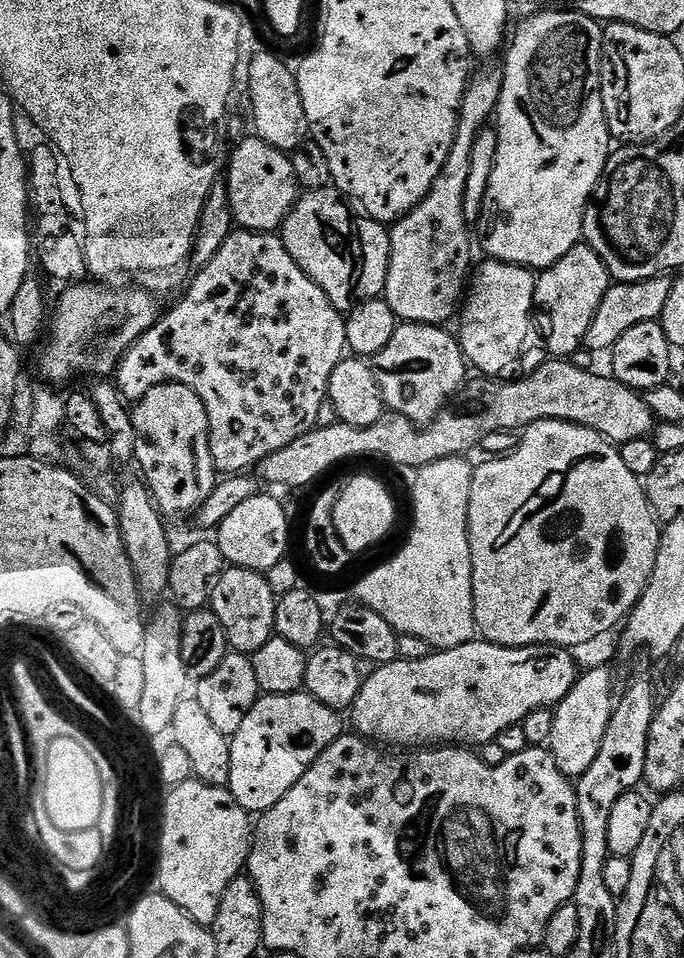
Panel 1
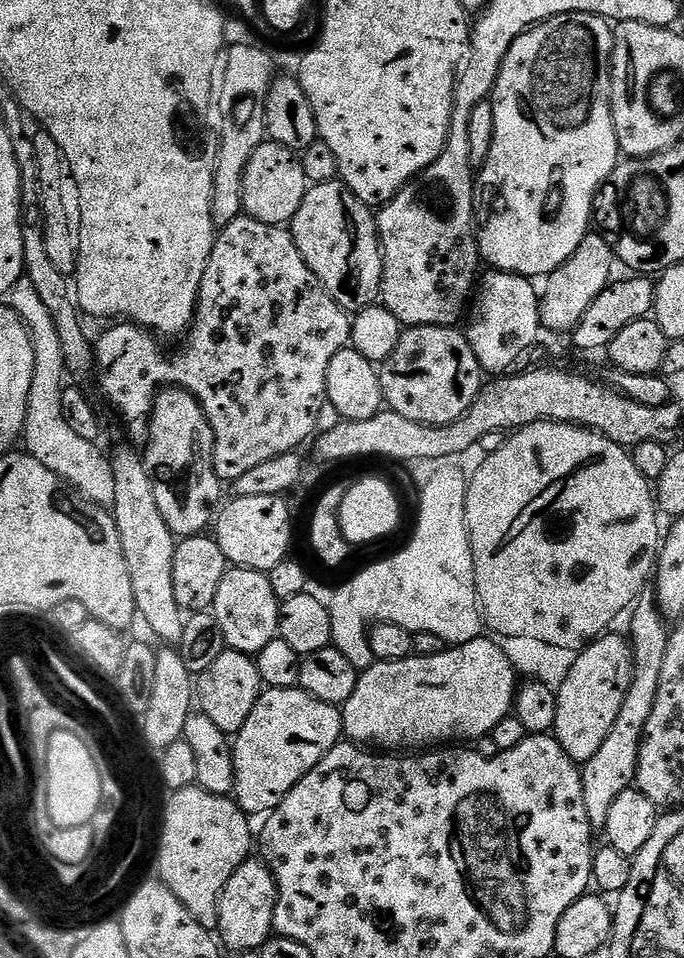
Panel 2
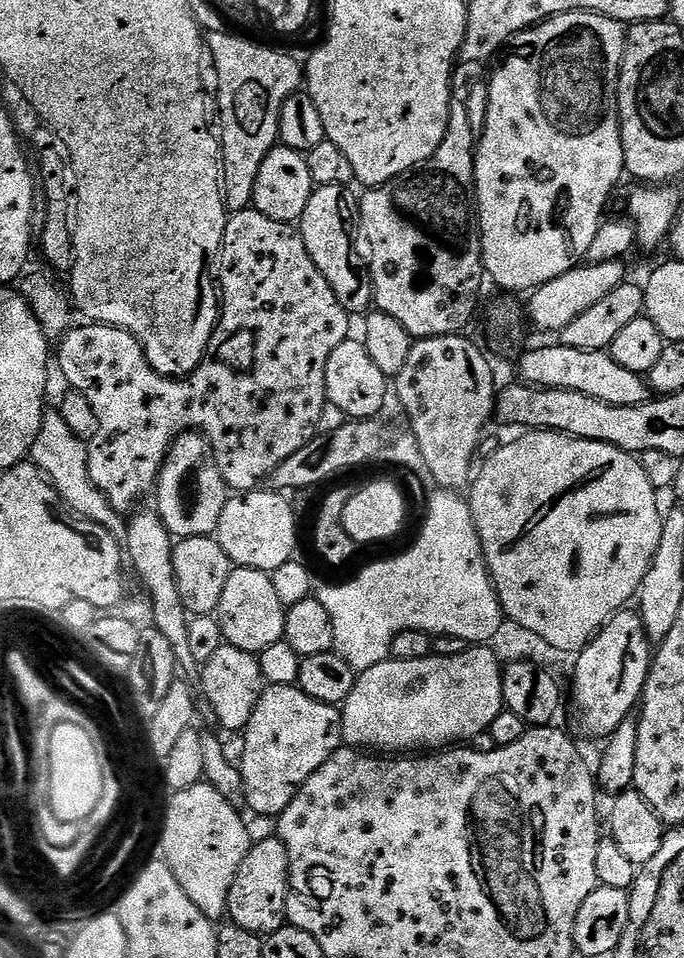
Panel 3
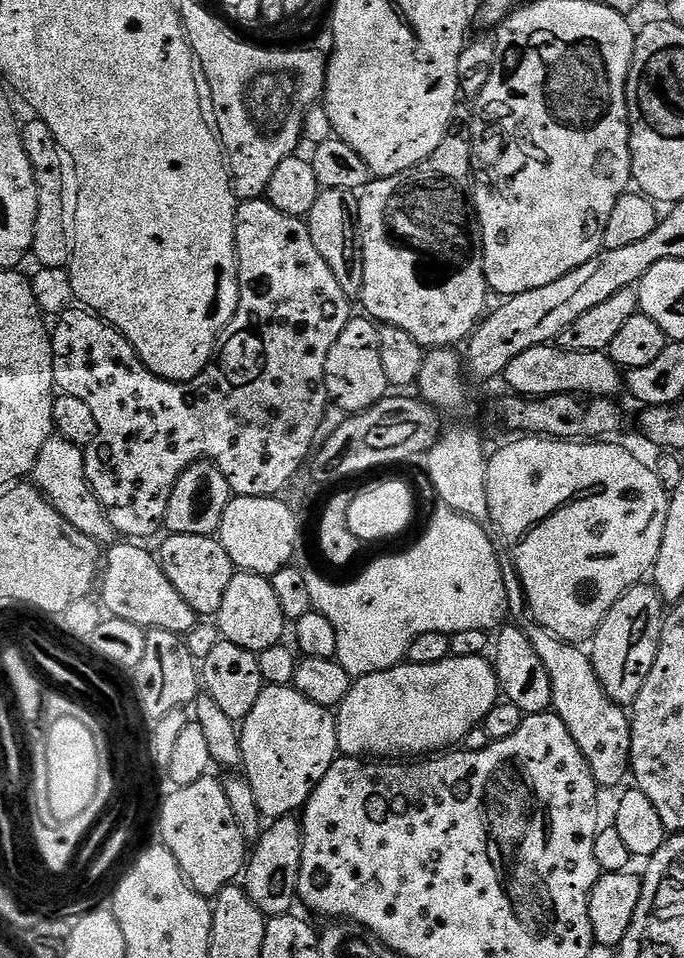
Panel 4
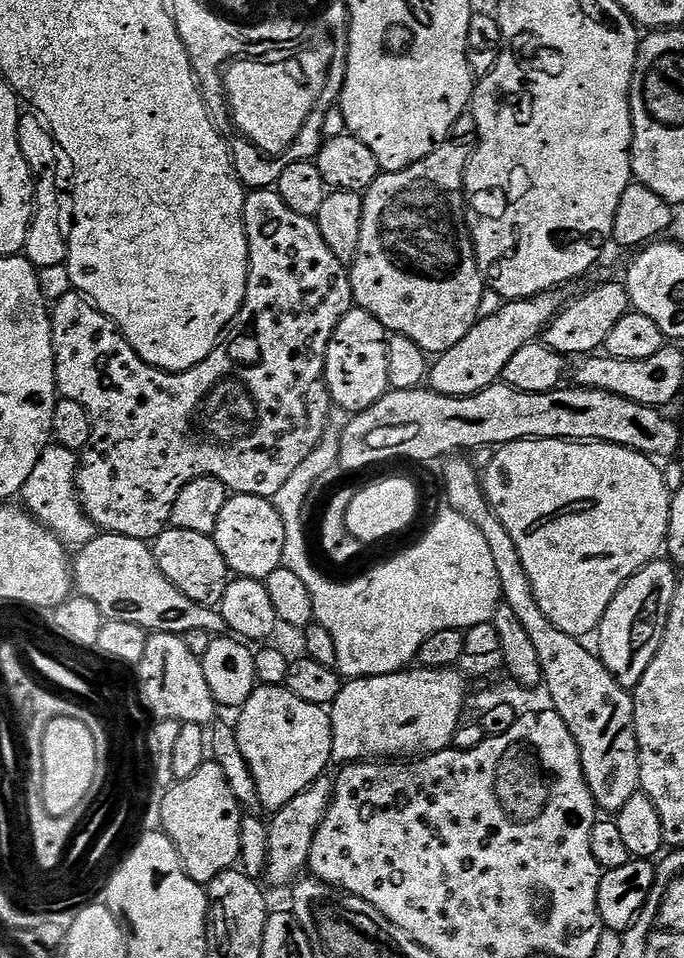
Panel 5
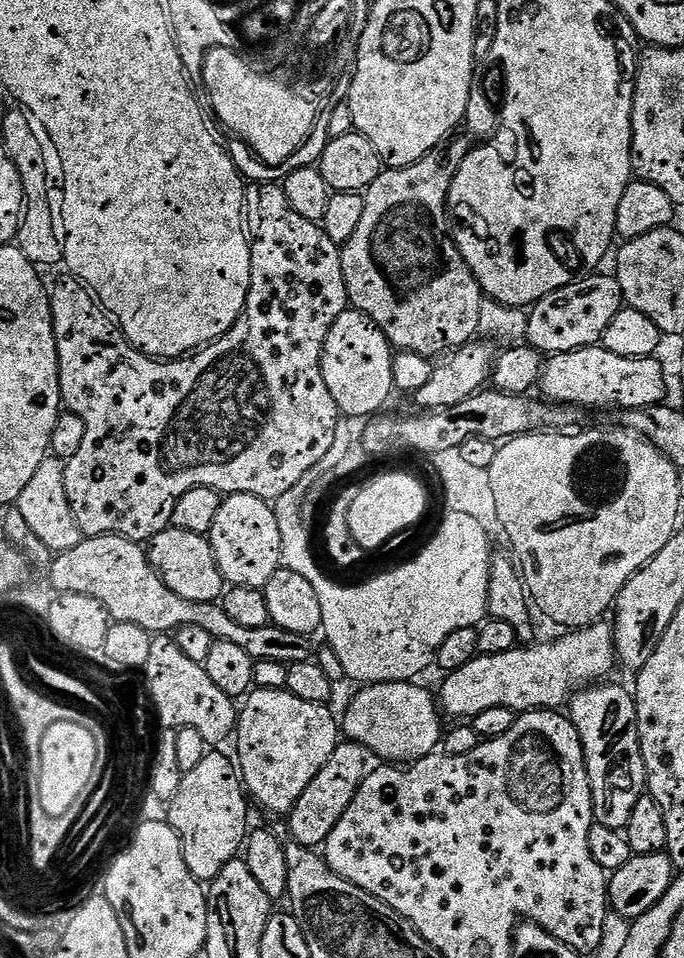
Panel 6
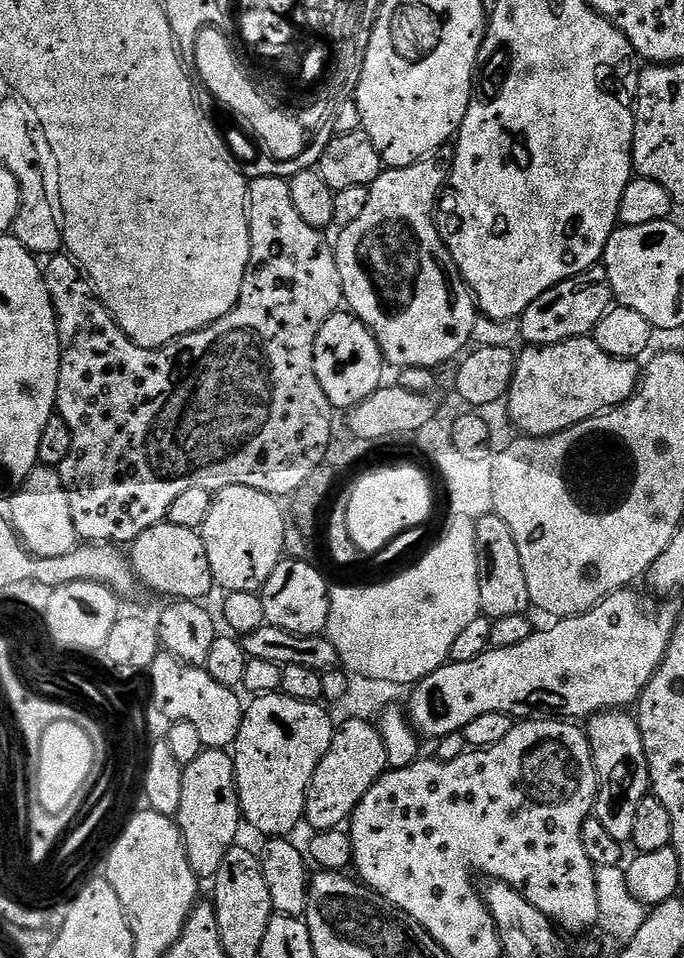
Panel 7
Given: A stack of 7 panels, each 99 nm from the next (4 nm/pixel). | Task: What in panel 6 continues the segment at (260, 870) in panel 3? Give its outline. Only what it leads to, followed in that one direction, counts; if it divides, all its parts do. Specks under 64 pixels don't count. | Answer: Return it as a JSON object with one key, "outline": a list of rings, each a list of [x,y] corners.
{"outline":[[[341,742],[330,754],[330,762],[314,774],[314,782],[302,790],[302,798],[294,802],[291,812],[287,813],[288,832],[293,841],[311,849],[319,849],[326,842],[330,830],[338,826],[338,818],[346,814],[346,806],[354,800],[354,794],[358,792],[358,786],[362,786],[366,773],[369,771],[369,753],[364,745],[351,742]]]}

